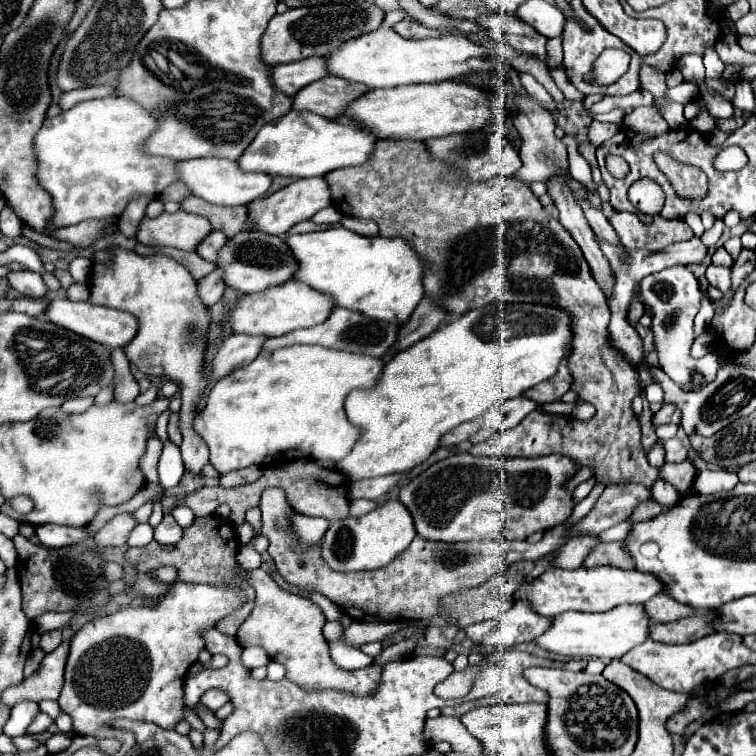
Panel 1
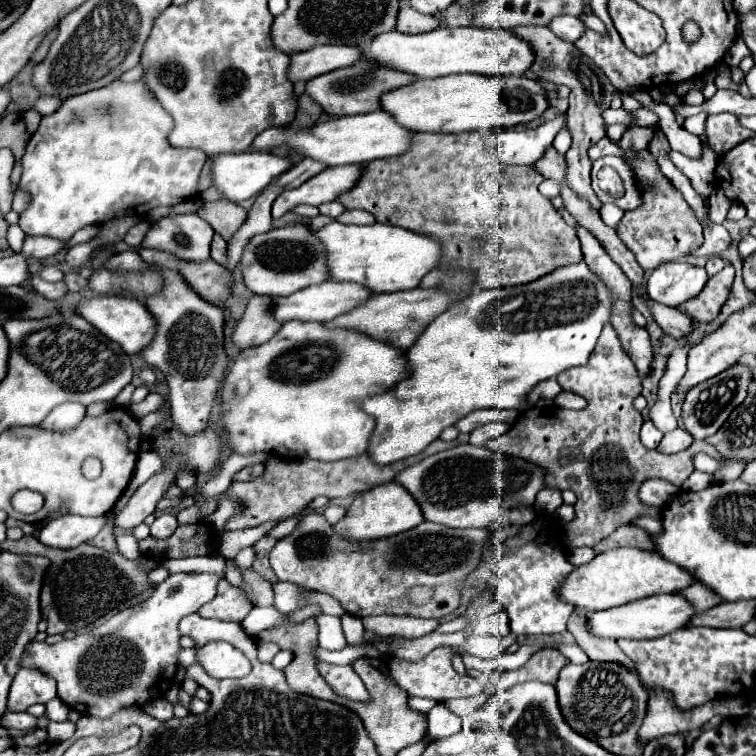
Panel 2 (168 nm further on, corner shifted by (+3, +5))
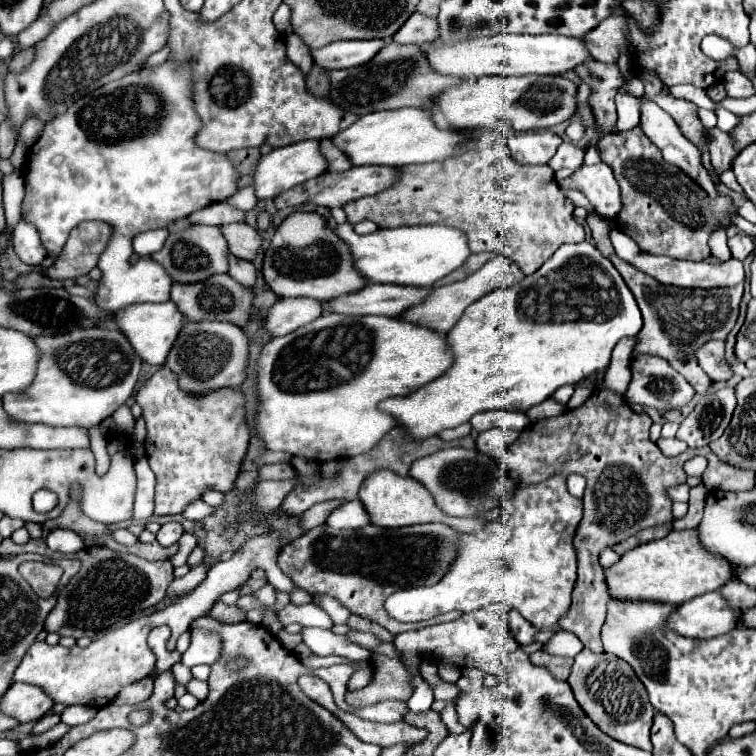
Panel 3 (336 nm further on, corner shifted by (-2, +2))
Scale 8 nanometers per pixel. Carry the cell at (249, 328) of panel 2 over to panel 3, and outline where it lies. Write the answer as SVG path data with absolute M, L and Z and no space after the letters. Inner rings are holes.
M279 298L269 314L265 328L271 336L285 336L321 316L321 302L315 298Z

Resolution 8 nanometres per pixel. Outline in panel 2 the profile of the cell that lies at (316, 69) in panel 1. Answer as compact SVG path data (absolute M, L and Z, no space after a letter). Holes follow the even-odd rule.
M322 45L316 49L308 49L304 53L294 53L288 79L292 83L310 81L322 73L330 73L340 67L348 67L360 59L360 49L350 45Z

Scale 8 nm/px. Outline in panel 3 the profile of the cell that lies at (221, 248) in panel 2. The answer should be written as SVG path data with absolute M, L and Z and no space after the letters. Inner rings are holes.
M229 256L229 276L233 276L233 280L243 284L245 288L253 288L255 280L257 280L255 266L251 262L237 260L235 256Z

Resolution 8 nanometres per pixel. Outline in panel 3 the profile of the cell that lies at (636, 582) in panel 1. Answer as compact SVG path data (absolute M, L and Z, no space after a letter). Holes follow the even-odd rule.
M689 528L673 530L661 540L653 540L629 550L617 564L613 564L613 568L605 570L605 576L611 596L683 604L695 596L721 588L729 580L735 580L735 568L723 556L705 550L697 528Z

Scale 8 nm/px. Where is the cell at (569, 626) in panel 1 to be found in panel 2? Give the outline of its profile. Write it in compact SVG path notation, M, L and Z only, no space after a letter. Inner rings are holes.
M678 593L656 595L656 597L630 601L626 605L618 605L604 611L588 611L586 627L594 637L600 637L600 639L606 639L606 637L608 639L652 639L652 637L662 637L664 633L672 633L680 627L686 627L694 613L696 611Z

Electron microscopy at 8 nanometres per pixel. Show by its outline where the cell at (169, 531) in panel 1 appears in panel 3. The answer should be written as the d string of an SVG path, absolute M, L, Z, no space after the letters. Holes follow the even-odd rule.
M169 522L169 524L163 524L161 530L157 532L157 542L161 546L171 546L175 544L183 534L183 526L179 522Z

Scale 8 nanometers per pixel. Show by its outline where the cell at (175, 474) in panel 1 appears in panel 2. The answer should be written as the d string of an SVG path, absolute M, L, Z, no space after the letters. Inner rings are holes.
M148 451L146 455L142 455L142 457L138 457L138 463L136 463L136 469L134 469L134 477L132 477L132 481L130 481L130 485L128 485L128 489L126 489L126 493L120 497L120 501L116 503L116 513L128 503L128 497L144 483L144 481L148 481L152 475L156 475L156 473L160 473L160 471L164 471L166 469L166 465L164 465L164 459L158 455L158 453L154 453L154 451Z

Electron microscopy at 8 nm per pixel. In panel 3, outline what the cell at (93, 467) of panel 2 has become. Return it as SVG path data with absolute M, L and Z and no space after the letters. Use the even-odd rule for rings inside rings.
M93 426L93 428L89 430L89 434L91 434L91 450L93 450L95 460L97 460L95 470L97 470L99 476L103 476L103 474L107 474L109 464L111 464L109 454L107 454L107 442L105 442L103 434L99 432L99 426Z

